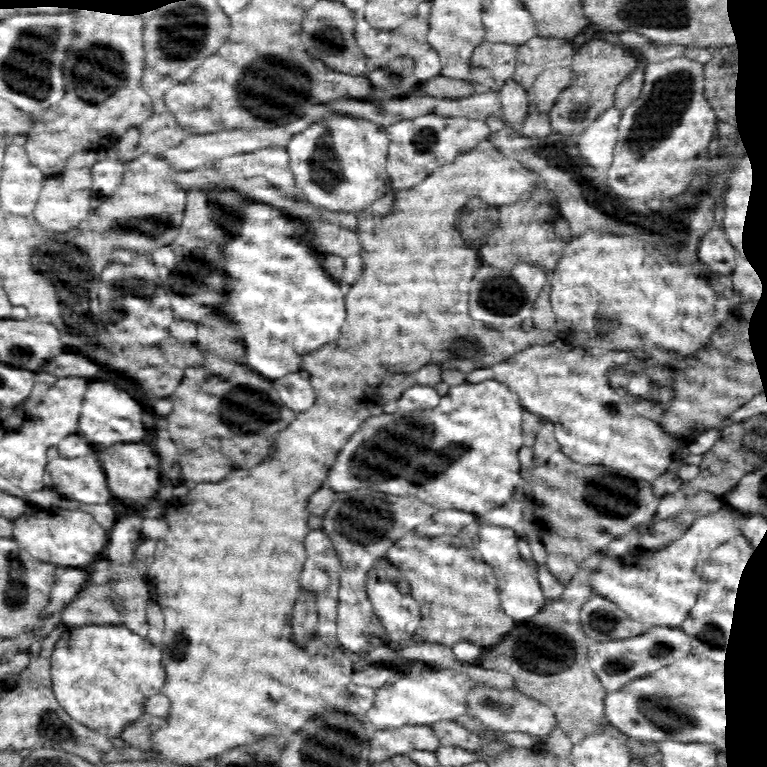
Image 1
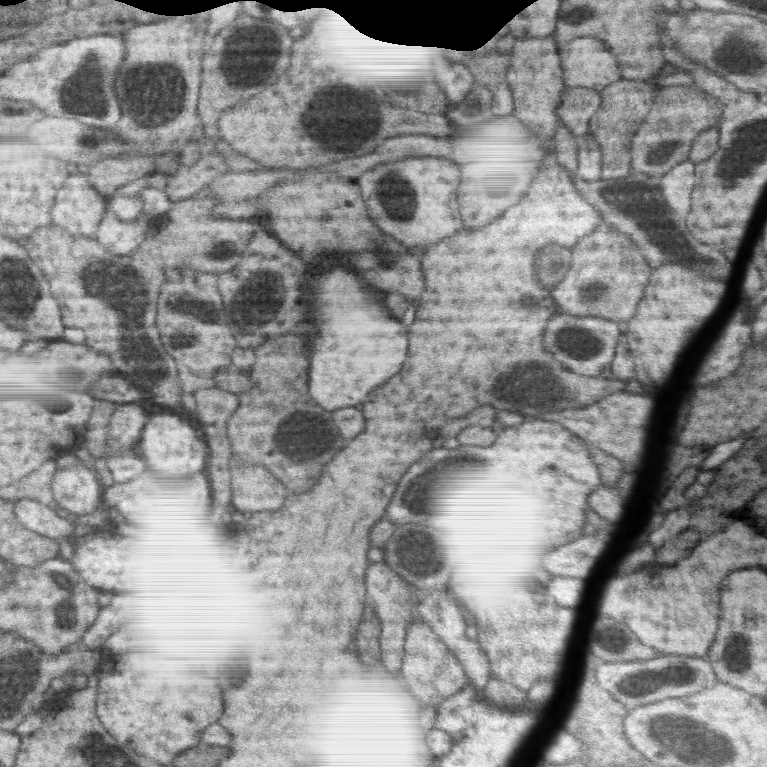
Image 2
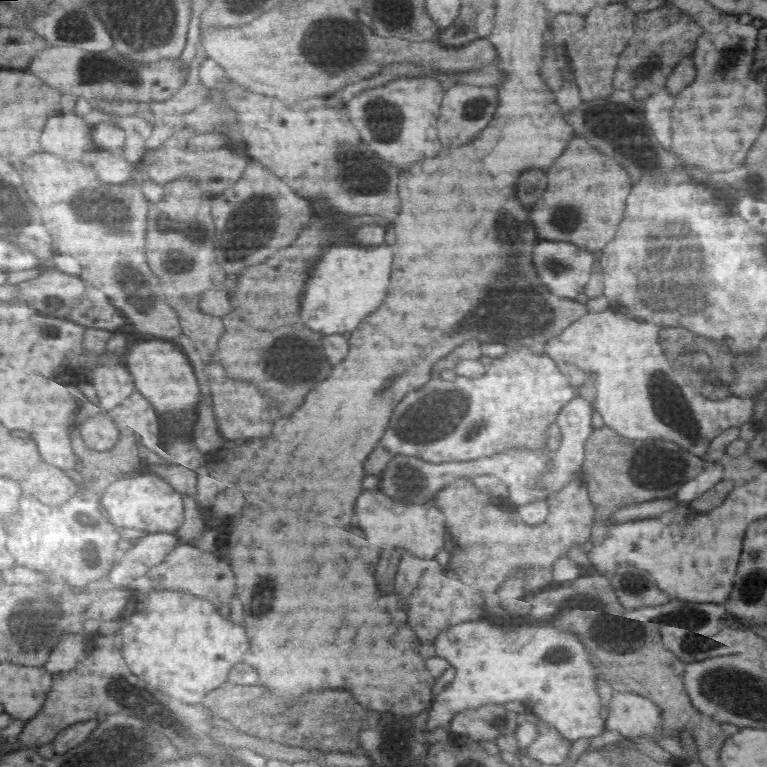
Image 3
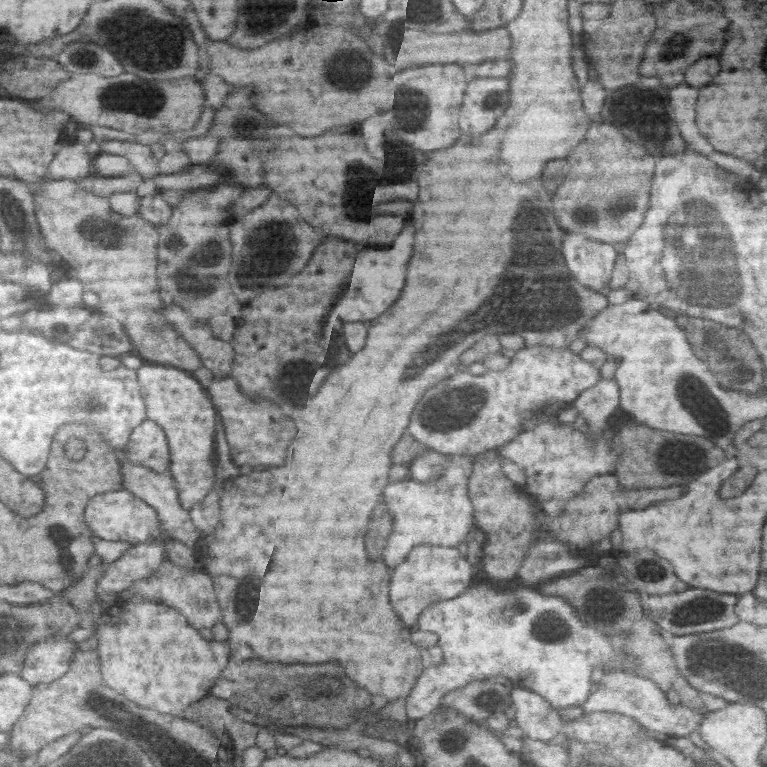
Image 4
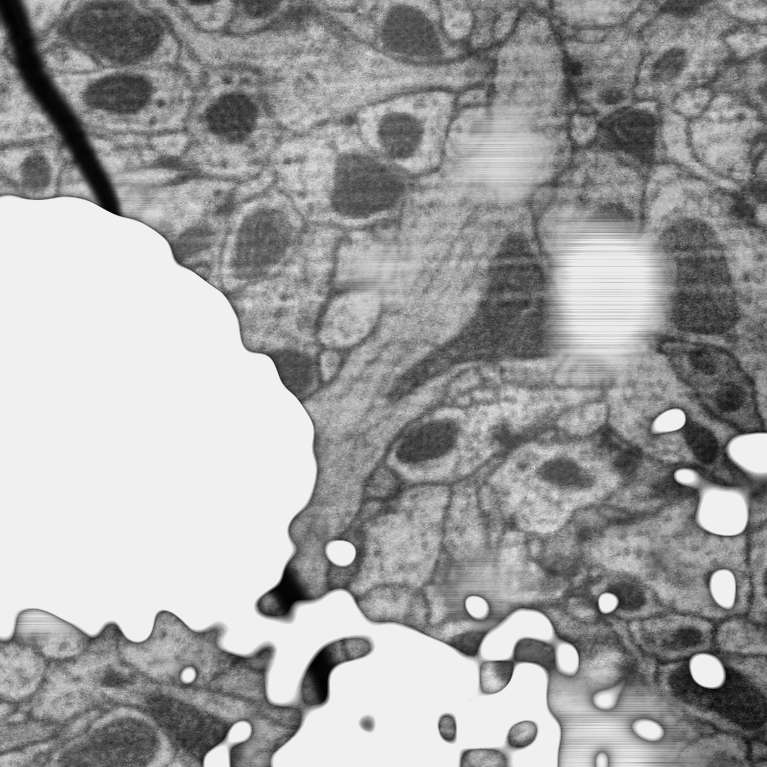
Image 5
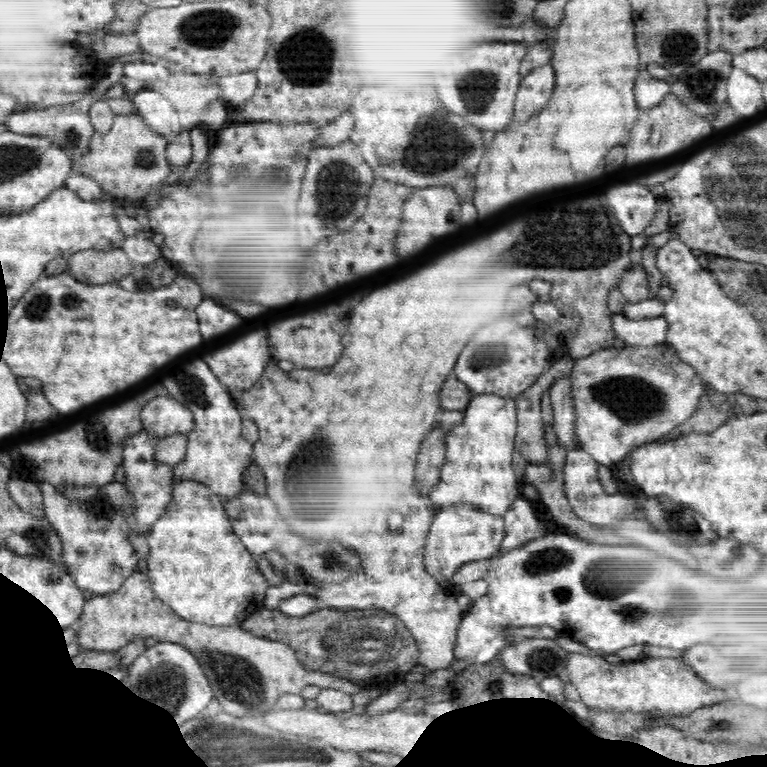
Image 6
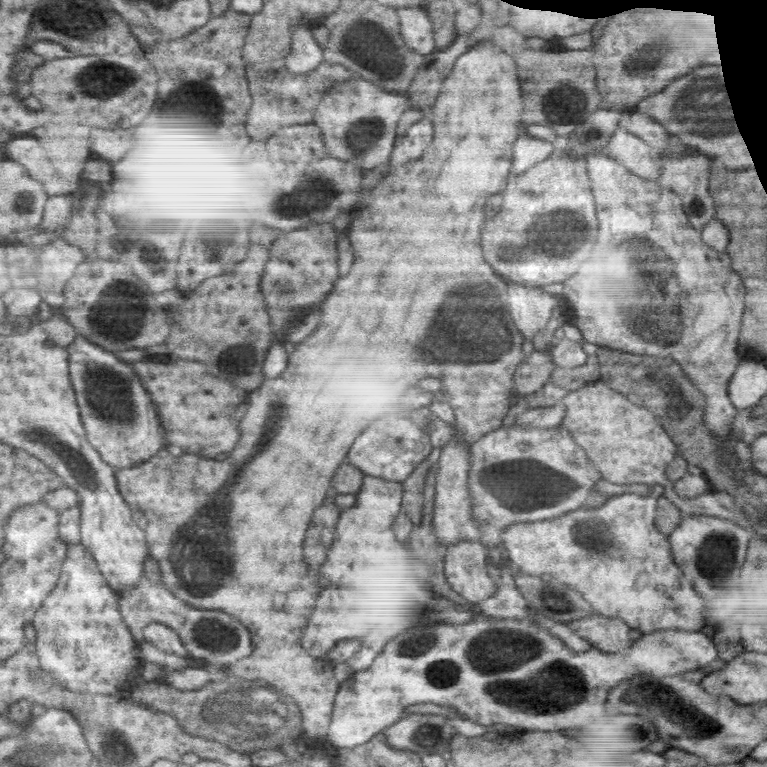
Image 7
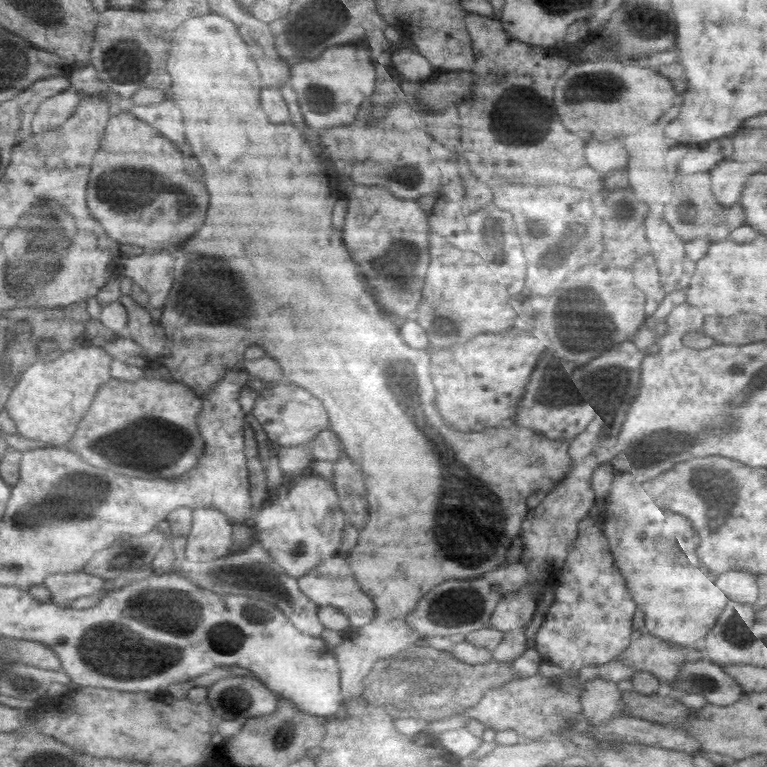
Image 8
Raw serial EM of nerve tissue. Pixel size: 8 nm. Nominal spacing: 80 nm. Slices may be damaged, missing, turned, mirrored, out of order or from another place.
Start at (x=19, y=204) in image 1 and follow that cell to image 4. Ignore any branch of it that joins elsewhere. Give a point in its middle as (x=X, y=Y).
(x=72, y=162)

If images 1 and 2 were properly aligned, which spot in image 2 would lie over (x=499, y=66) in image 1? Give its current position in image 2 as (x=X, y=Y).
(x=577, y=107)

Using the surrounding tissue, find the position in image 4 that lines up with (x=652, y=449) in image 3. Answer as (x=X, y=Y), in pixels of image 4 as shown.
(x=674, y=437)

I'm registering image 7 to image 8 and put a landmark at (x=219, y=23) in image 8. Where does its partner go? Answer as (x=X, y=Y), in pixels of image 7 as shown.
(x=474, y=61)

